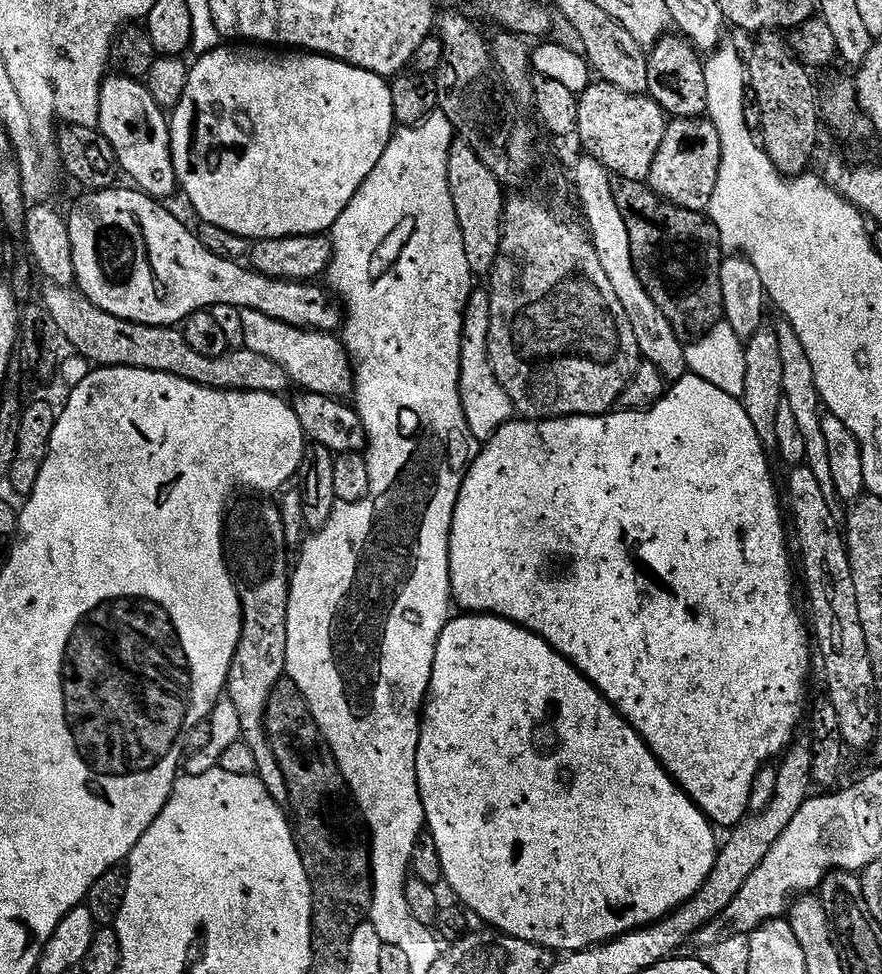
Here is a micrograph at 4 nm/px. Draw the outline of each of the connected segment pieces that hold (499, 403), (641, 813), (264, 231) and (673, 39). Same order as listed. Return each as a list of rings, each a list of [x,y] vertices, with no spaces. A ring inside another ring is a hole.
[[[487,290],[473,291],[464,311],[464,337],[462,338],[462,362],[460,363],[460,397],[472,436],[477,442],[486,442],[502,425],[513,419],[514,409],[510,394],[502,390],[488,357],[490,338],[490,294]]]
[[[460,614],[457,620],[456,617],[449,619],[448,625],[442,630],[442,634],[438,638],[438,650],[434,650],[434,670],[430,678],[428,698],[424,701],[424,710],[420,722],[420,741],[418,742],[418,754],[416,755],[416,777],[418,778],[418,790],[420,791],[422,806],[424,807],[426,832],[438,854],[440,865],[444,871],[443,883],[445,885],[448,883],[452,887],[453,894],[461,900],[457,901],[465,909],[480,914],[489,929],[502,932],[505,936],[522,938],[526,942],[548,949],[553,954],[585,952],[587,948],[595,948],[609,943],[615,940],[617,936],[624,936],[627,932],[635,932],[637,928],[647,928],[648,925],[663,920],[665,916],[670,916],[676,909],[681,908],[685,902],[694,899],[700,892],[700,889],[703,888],[705,882],[707,882],[709,874],[716,865],[716,857],[718,855],[718,843],[716,844],[717,829],[712,821],[705,816],[703,810],[669,776],[668,772],[657,760],[655,754],[648,748],[647,742],[620,717],[616,707],[565,656],[554,651],[538,634],[534,634],[514,622],[504,620],[501,616]]]
[[[221,46],[199,57],[188,69],[186,94],[182,102],[171,109],[172,161],[179,191],[192,203],[192,211],[203,222],[220,226],[222,230],[247,237],[249,241],[286,238],[287,236],[319,236],[327,233],[338,222],[342,210],[350,206],[354,194],[370,178],[397,127],[392,105],[392,90],[385,77],[350,66],[329,56],[301,54],[296,50],[269,50],[264,46]]]
[[[665,34],[648,52],[648,90],[658,106],[669,117],[681,120],[695,120],[707,113],[706,106],[706,74],[704,60],[685,37],[679,34]]]

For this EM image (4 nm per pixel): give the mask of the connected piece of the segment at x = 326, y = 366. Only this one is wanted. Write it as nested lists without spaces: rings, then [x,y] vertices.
[[[218,305],[211,309],[216,321],[224,331],[229,349],[249,348],[254,354],[262,354],[282,366],[288,372],[293,385],[302,388],[305,393],[348,398],[354,392],[354,377],[352,361],[348,358],[348,351],[344,349],[344,341],[339,335],[330,332],[313,332],[307,328],[295,328],[281,320],[266,318],[253,308],[241,309],[234,306]]]

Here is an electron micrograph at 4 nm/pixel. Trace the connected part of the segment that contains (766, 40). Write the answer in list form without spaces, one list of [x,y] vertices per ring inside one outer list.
[[[779,31],[759,33],[755,37],[756,45],[753,46],[752,53],[747,53],[746,67],[750,77],[751,95],[758,102],[758,106],[762,106],[762,126],[758,130],[758,136],[763,150],[770,162],[774,162],[781,176],[795,178],[805,175],[811,169],[808,167],[812,164],[812,155],[816,152],[816,143],[820,140],[820,128],[822,129],[822,108],[818,103],[818,96],[816,100],[813,73],[796,59],[791,43],[780,36],[783,35]]]

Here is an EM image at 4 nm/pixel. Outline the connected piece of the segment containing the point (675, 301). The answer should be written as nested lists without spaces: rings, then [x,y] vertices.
[[[613,176],[612,193],[630,233],[630,254],[646,294],[666,314],[666,322],[674,326],[680,340],[700,340],[724,320],[718,230],[705,213],[674,206],[643,180]]]

